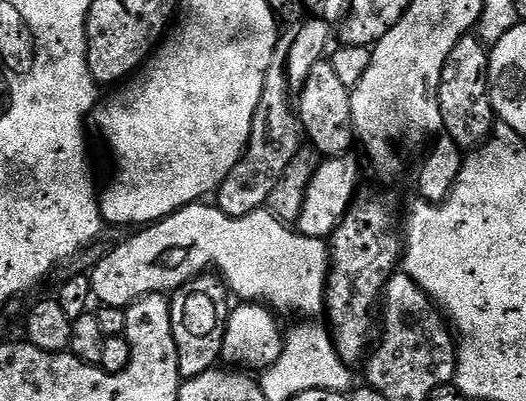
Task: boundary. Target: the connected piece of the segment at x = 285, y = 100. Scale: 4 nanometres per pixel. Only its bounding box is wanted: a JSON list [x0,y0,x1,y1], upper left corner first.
[216,35,304,216]

